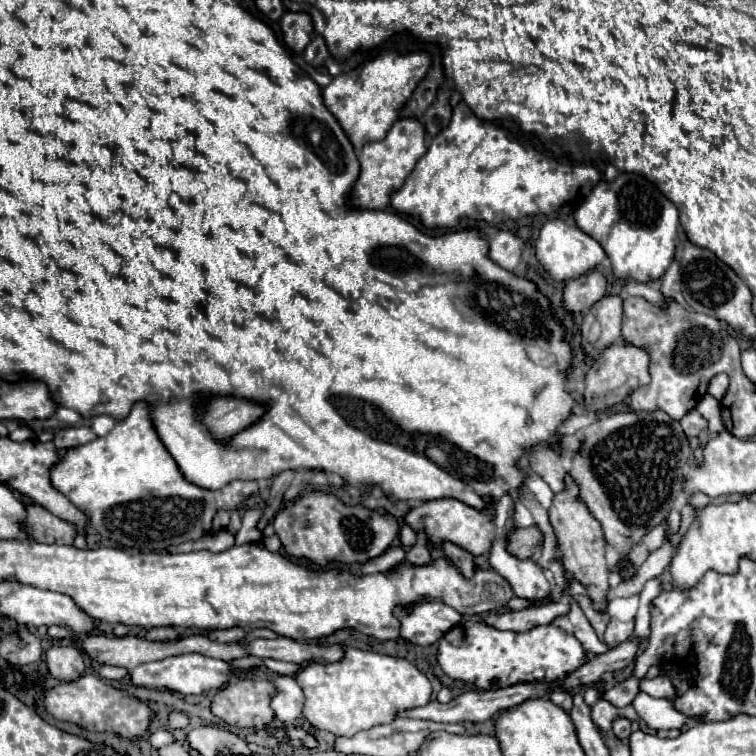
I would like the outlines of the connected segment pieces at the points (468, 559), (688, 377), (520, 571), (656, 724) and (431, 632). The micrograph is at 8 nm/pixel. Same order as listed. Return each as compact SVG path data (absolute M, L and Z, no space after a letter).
M443 542L443 552L445 556L459 568L459 572L465 576L465 578L471 578L473 572L475 572L475 562L473 562L473 556L463 550L461 546L453 544L453 542Z
M625 296L623 298L623 328L621 328L621 342L623 344L633 344L639 348L645 348L649 354L649 374L651 382L643 388L637 388L631 394L631 410L635 412L653 412L653 410L663 410L667 412L673 420L681 420L689 410L697 406L701 396L707 392L709 378L713 378L719 372L725 372L731 382L747 382L745 374L741 370L739 362L739 344L737 340L727 332L727 328L713 316L689 312L681 308L675 300L669 300L671 306L667 310L661 310L653 304L649 304L643 298L637 296Z
M501 536L493 542L493 548L489 552L489 564L493 570L497 570L503 578L509 580L515 596L539 600L541 604L547 602L551 588L541 568L531 558L519 560L513 554L509 554L507 536Z
M641 690L631 706L639 714L639 718L643 718L645 724L653 730L681 730L685 724L695 724L697 720L701 720L701 716L685 716L683 712L675 710L671 700L653 698Z
M421 602L411 610L397 608L395 616L401 622L401 636L419 646L429 646L445 632L461 622L461 614L443 602Z

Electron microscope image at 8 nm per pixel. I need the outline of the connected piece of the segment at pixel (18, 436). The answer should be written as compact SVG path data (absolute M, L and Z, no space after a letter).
M17 426L17 428L9 434L9 438L15 440L15 442L23 442L23 440L35 438L35 432L33 432L29 426Z

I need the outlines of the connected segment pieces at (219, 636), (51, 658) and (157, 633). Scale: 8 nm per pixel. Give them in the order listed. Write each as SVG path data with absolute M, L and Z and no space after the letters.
M227 628L227 630L213 630L209 632L209 638L215 642L239 642L245 638L243 628Z
M53 644L47 652L47 668L49 672L57 678L57 680L63 680L63 682L73 682L77 680L83 670L85 670L85 662L83 662L83 654L79 652L77 646L73 644Z
M165 626L165 628L151 628L149 632L147 632L147 640L159 640L159 642L169 642L169 640L177 640L181 634L175 630L175 628L171 628L171 626Z

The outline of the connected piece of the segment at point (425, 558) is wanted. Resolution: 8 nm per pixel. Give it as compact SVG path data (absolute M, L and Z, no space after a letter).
M419 536L419 538L417 538L417 544L415 544L413 548L407 550L407 562L411 562L411 564L419 564L419 566L431 562L431 556L429 556L429 550L427 550L425 542L427 542L425 536Z

